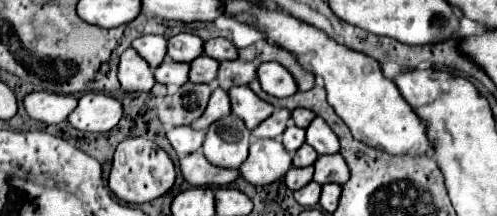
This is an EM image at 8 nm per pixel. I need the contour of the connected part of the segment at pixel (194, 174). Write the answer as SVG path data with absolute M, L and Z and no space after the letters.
M193 152L181 158L181 172L185 180L193 186L227 186L237 180L239 170L213 166L201 152Z

